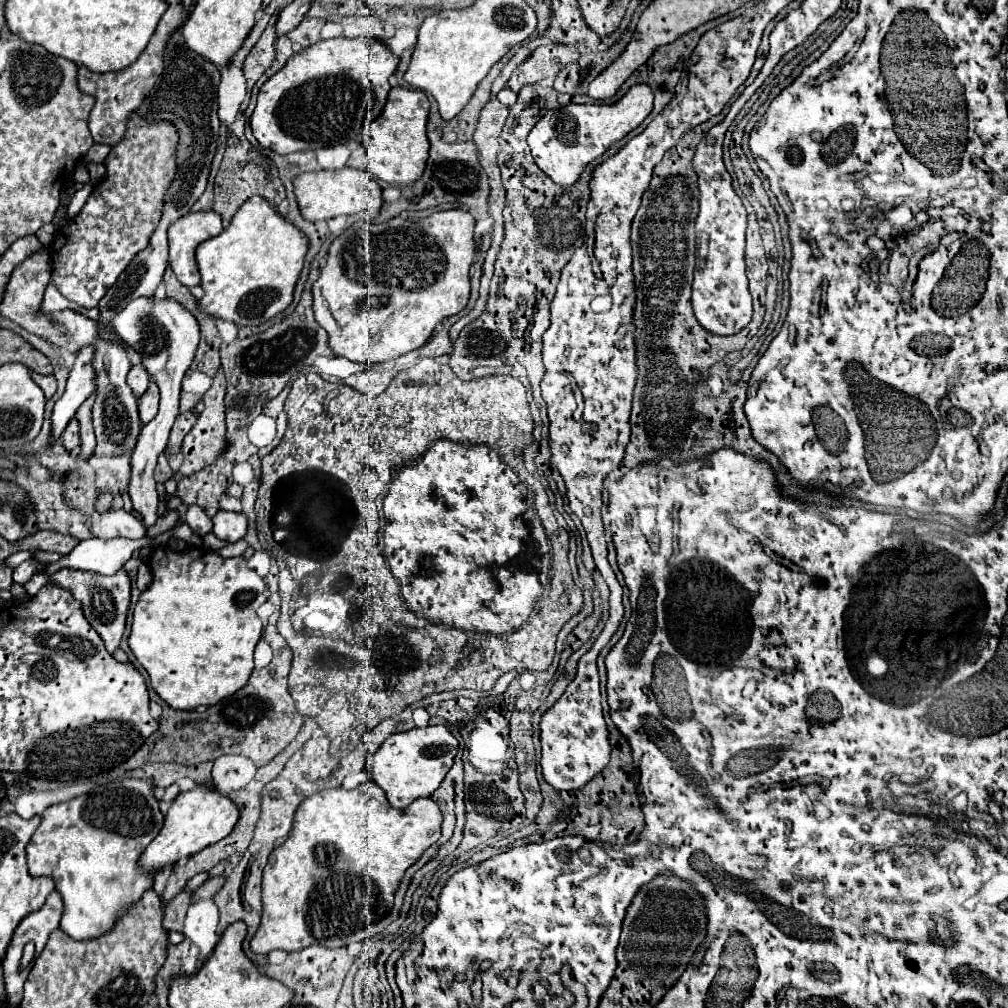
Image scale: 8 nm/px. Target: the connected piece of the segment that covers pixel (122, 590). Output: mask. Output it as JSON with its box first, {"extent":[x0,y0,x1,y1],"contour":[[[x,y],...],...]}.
{"extent":[23,569,131,655],"contour":[[[59,569],[55,575],[37,573],[27,583],[23,583],[25,595],[29,595],[29,597],[35,595],[47,583],[55,583],[59,587],[69,589],[73,593],[73,597],[83,603],[83,613],[85,613],[87,621],[101,635],[107,651],[113,655],[113,651],[119,647],[119,641],[125,631],[125,619],[127,619],[127,609],[129,609],[129,599],[131,599],[131,581],[129,581],[125,569],[119,569],[111,577],[91,573],[91,571],[77,571],[77,569]]]}

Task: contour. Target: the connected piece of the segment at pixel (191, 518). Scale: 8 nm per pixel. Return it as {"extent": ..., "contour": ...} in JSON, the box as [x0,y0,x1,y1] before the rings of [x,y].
{"extent":[185,505,213,537],"contour":[[[195,505],[187,507],[185,523],[187,523],[187,525],[191,527],[191,531],[193,531],[193,533],[197,533],[199,537],[203,537],[205,533],[209,533],[209,531],[211,531],[211,527],[213,527],[211,517],[209,517],[203,509],[199,509],[199,507],[195,507]]]}

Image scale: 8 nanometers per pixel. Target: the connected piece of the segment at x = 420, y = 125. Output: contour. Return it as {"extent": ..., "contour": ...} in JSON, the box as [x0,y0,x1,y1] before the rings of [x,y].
{"extent":[361,85,429,185],"contour":[[[401,85],[391,87],[381,115],[373,121],[365,121],[361,131],[361,144],[367,149],[371,175],[389,185],[409,185],[423,175],[429,153],[429,139],[425,133],[427,115],[429,101],[423,91],[405,89]]]}

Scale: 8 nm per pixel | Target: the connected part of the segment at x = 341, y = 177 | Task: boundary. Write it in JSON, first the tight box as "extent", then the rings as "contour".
{"extent":[293,167,383,221],"contour":[[[343,167],[337,171],[311,171],[297,175],[293,179],[295,197],[301,209],[301,215],[309,221],[321,221],[331,219],[337,215],[353,215],[359,211],[369,211],[371,217],[375,217],[383,205],[381,187],[377,181],[363,169]]]}

